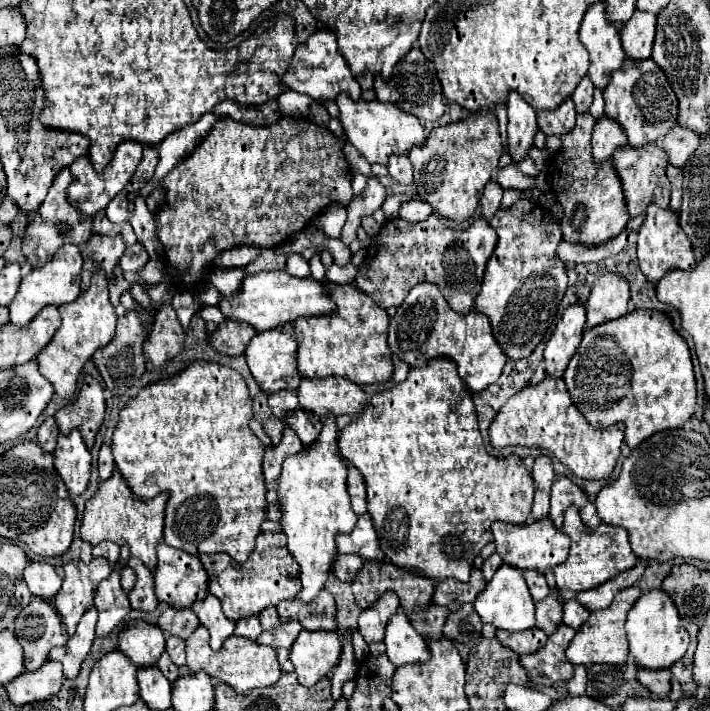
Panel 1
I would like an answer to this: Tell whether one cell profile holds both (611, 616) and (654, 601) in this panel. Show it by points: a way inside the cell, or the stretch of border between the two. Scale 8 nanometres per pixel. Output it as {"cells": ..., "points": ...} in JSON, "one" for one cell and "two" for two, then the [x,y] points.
{"cells":"two","points":[[630,659],[625,624],[627,614],[643,593]]}

